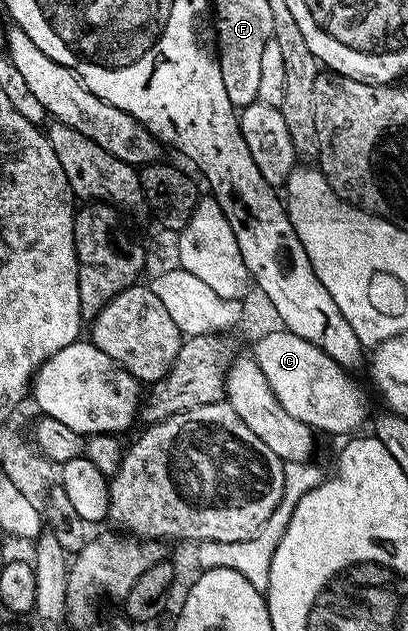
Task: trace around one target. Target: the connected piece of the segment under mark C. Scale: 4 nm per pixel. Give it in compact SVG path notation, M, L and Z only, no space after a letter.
M287 329L254 341L251 348L251 357L267 378L271 392L275 392L275 400L279 400L295 420L303 420L303 424L320 433L322 430L325 434L344 436L352 435L356 426L364 424L364 392L353 383L354 375L335 364L323 348L315 348L311 340L303 340L303 336L295 336Z

